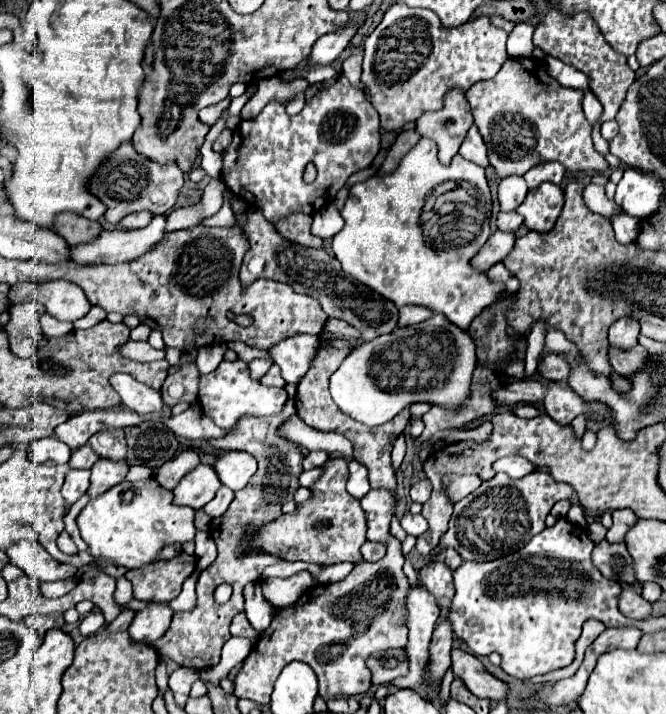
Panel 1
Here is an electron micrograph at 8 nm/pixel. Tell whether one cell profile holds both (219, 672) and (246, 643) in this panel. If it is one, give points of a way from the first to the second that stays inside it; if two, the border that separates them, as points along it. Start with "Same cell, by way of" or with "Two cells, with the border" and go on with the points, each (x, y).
Same cell, by way of (232, 658)

